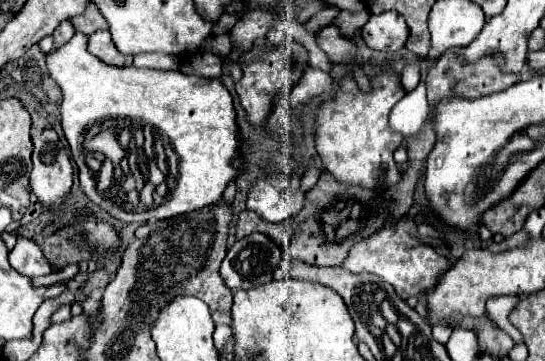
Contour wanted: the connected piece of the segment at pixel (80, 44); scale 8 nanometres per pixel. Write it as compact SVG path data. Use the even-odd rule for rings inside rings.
M75 33L71 41L63 47L47 53L47 71L51 79L61 87L61 123L63 133L69 141L73 159L79 167L79 181L83 193L105 209L111 217L131 223L145 223L149 219L169 219L181 213L189 213L211 205L221 199L227 183L237 175L235 157L239 143L235 139L235 109L231 93L223 87L219 79L207 79L199 75L185 75L181 71L165 69L139 69L139 67L113 67L97 59L87 49L87 35ZM123 117L129 121L143 121L157 127L169 137L177 157L179 157L179 177L175 187L167 195L167 201L139 213L121 209L109 199L103 199L95 189L95 179L85 163L83 155L83 131L87 125L109 119Z

